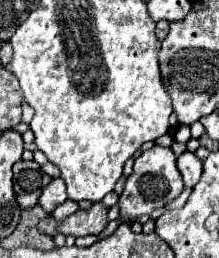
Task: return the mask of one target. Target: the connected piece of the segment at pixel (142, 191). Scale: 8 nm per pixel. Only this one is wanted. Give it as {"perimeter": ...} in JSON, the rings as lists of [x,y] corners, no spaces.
{"perimeter":[[[155,145],[149,151],[143,151],[135,159],[133,175],[127,177],[125,191],[119,197],[120,217],[108,223],[107,227],[98,235],[100,240],[111,235],[124,220],[133,219],[133,217],[139,217],[139,215],[149,215],[151,211],[165,207],[175,197],[179,197],[179,193],[183,191],[185,185],[183,185],[183,179],[181,179],[181,173],[179,173],[175,161],[177,161],[175,153],[171,149],[159,147],[159,145]]]}

